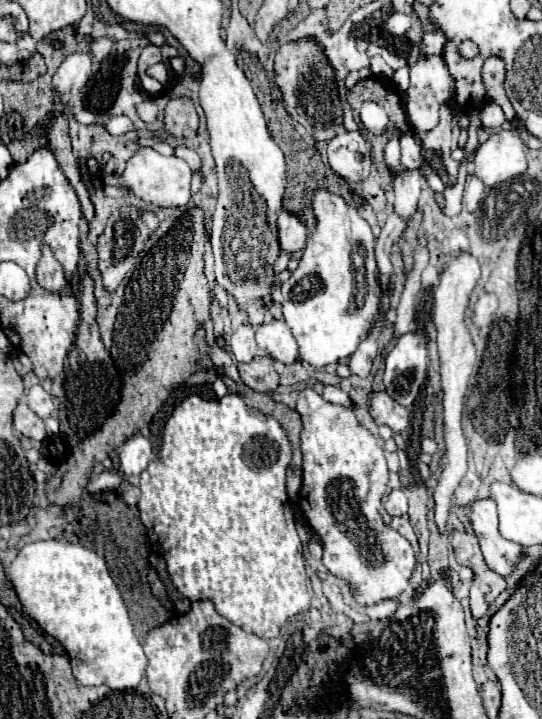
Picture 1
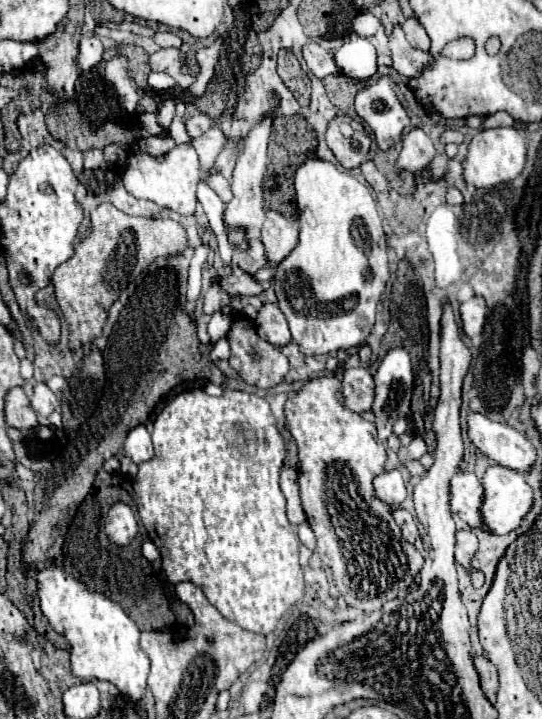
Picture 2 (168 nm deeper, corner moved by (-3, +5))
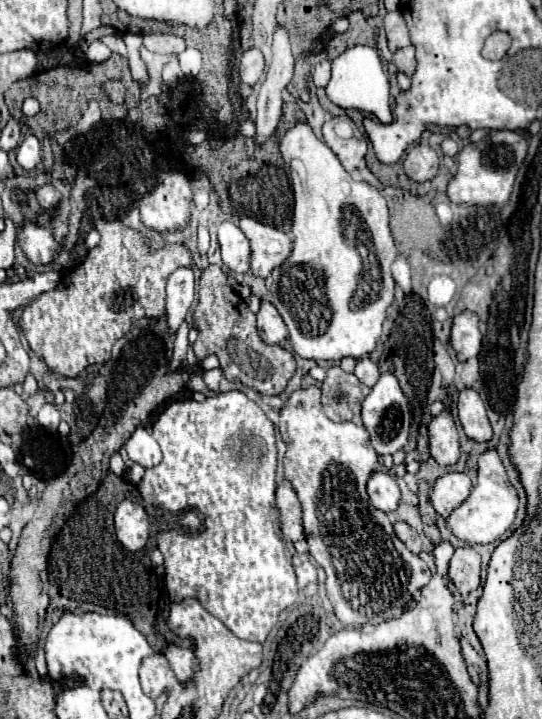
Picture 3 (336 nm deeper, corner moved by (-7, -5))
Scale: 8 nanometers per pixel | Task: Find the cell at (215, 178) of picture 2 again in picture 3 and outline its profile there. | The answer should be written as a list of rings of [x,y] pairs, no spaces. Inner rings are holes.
[[[248,216],[240,220],[240,230],[250,242],[250,270],[254,276],[266,278],[290,256],[292,240],[282,230]]]

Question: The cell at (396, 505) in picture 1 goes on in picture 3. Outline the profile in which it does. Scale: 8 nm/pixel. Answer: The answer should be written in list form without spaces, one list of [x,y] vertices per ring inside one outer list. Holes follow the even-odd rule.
[[[372,472],[368,484],[368,496],[370,496],[370,502],[382,510],[382,512],[390,512],[390,510],[396,510],[398,502],[400,502],[400,488],[396,484],[396,478],[386,474],[386,472]]]

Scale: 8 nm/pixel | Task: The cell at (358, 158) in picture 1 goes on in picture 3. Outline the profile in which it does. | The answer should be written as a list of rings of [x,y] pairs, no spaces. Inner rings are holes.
[[[346,114],[330,116],[322,126],[322,134],[324,142],[338,156],[342,166],[348,172],[356,170],[358,164],[364,160],[368,148],[364,134],[358,130],[358,126]]]

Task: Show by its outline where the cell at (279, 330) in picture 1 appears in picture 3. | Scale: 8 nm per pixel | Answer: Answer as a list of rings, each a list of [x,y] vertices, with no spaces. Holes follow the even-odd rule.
[[[262,300],[256,316],[258,316],[258,330],[260,330],[260,336],[264,342],[282,344],[288,338],[288,330],[286,330],[282,316],[268,300]]]

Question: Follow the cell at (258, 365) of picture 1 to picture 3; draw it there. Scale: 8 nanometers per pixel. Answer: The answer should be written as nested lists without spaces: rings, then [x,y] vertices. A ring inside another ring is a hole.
[[[210,264],[202,270],[198,284],[198,306],[194,308],[194,328],[198,330],[198,340],[194,342],[194,354],[198,360],[214,354],[220,360],[220,368],[230,382],[242,382],[260,394],[282,394],[286,382],[294,376],[296,360],[292,352],[278,344],[266,344],[256,330],[256,316],[250,312],[246,302],[228,286],[226,274]]]

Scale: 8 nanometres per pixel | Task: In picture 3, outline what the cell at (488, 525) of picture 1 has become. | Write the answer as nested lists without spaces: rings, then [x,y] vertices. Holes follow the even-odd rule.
[[[448,472],[436,478],[430,488],[430,502],[434,510],[446,518],[446,514],[450,514],[450,510],[454,510],[454,506],[458,506],[466,494],[470,494],[470,486],[472,482],[466,472]]]

